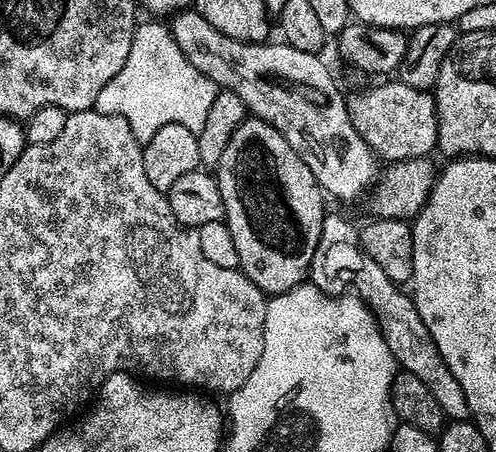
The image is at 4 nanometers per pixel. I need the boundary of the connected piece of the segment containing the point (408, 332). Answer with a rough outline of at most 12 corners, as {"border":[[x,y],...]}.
{"border":[[329,212],[310,281],[359,297],[448,421],[472,412],[411,296]]}

